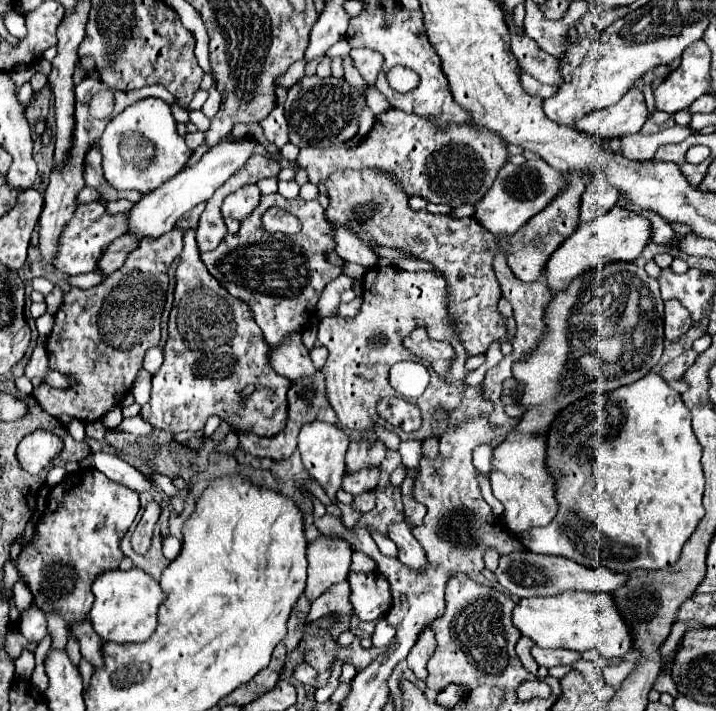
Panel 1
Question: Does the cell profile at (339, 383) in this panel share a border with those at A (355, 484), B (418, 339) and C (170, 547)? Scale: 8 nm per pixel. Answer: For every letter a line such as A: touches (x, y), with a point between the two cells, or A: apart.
A: apart
B: touches (424, 327)
C: apart

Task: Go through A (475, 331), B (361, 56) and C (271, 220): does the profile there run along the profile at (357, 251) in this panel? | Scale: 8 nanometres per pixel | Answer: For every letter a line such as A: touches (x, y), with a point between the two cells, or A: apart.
A: touches (354, 233)
B: apart
C: apart

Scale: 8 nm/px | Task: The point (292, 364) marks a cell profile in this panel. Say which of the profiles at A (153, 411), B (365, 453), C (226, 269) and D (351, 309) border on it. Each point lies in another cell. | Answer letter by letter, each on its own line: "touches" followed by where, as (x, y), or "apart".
A: touches (273, 368)
B: apart
C: touches (285, 338)
D: apart

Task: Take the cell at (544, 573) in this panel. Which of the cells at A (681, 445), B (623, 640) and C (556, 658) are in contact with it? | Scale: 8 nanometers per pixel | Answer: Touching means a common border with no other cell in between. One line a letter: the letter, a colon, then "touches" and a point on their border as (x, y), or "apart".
A: touches (577, 562)
B: touches (566, 591)
C: apart

